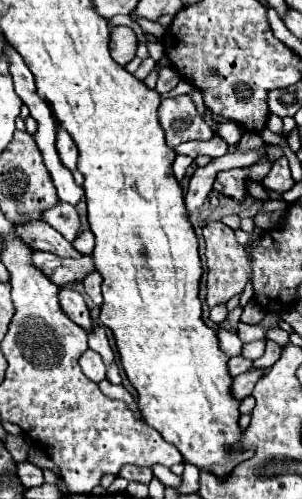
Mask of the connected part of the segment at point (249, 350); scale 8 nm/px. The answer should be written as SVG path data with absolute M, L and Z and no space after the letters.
M265 339L247 343L247 345L243 347L243 353L241 353L241 355L247 357L247 359L259 359L259 357L263 355L263 351L265 351Z

